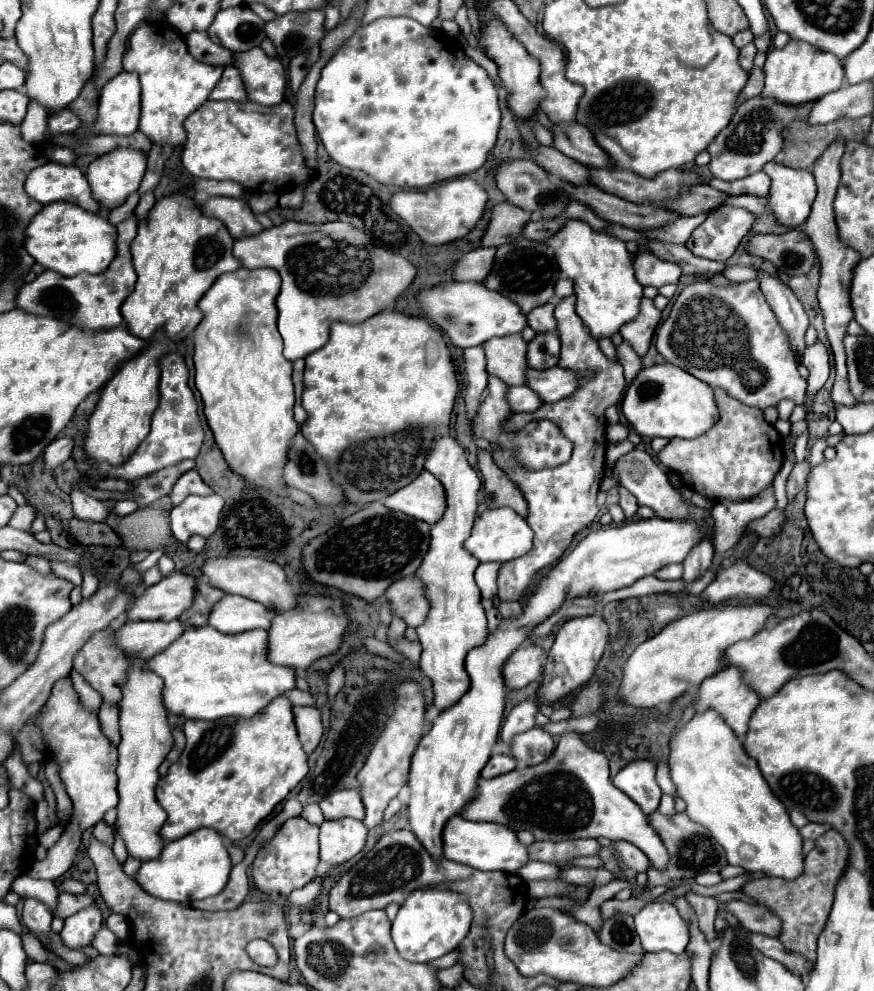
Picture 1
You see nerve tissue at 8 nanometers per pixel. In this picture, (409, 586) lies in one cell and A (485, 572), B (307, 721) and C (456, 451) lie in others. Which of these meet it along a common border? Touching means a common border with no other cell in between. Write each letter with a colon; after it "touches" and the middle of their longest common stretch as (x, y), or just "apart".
A: apart
B: apart
C: touches (427, 599)

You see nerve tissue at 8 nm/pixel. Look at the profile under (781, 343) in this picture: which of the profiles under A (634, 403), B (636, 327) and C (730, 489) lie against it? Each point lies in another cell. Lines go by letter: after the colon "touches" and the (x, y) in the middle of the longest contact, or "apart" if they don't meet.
A: touches (690, 373)
B: touches (655, 330)
C: touches (737, 399)

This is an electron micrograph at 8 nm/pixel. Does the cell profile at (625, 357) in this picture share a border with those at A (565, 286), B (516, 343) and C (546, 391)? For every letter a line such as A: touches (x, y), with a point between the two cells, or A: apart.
A: apart
B: apart
C: apart

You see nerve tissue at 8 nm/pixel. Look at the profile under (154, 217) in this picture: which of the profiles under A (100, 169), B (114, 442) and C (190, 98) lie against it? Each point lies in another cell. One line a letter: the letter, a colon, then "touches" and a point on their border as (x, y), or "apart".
A: apart
B: touches (162, 334)
C: apart

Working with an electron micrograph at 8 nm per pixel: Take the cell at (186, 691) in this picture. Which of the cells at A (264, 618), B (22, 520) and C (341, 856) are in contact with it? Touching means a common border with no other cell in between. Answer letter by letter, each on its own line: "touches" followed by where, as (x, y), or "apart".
A: touches (237, 632)
B: apart
C: apart

